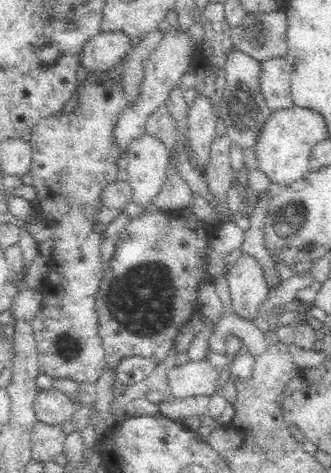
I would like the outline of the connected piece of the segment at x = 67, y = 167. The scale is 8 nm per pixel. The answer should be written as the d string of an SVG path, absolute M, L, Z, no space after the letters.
M114 68L111 69L93 69L87 70L85 78L79 80L75 85L75 104L67 105L72 106L71 110L60 110L57 113L53 113L49 116L41 116L37 122L29 129L31 133L30 145L33 149L32 152L32 163L29 167L28 174L31 175L31 186L35 190L35 200L30 202L32 206L34 217L38 220L38 226L45 227L49 230L49 240L51 240L51 253L46 254L48 264L50 265L50 274L47 278L46 285L42 288L42 292L45 295L44 304L41 311L35 316L31 327L33 331L33 337L35 339L35 346L37 347L38 357L38 372L40 374L49 374L53 379L67 379L79 382L83 379L89 379L89 381L95 382L104 370L104 358L102 349L102 340L98 333L99 319L96 311L96 300L101 288L101 283L104 275L107 273L106 269L102 265L101 260L101 246L104 240L104 232L97 232L97 224L101 222L99 220L99 214L103 212L105 207L105 199L103 199L103 192L106 191L107 186L111 184L116 184L120 179L119 166L117 165L117 160L126 156L125 147L123 143L117 140L117 135L115 135L115 124L118 123L119 118L123 115L123 112L130 107L130 102L126 97L126 92L124 89L124 84L122 81L122 75L118 72L114 72Z

